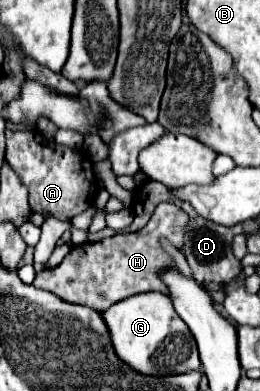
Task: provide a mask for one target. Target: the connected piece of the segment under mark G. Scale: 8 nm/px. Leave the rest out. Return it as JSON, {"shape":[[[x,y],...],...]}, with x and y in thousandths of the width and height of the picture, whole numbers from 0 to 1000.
{"shape":[[[615,744],[531,749],[438,775],[392,811],[415,826],[446,908],[500,939],[523,939],[523,949],[546,949],[554,959],[654,959],[769,944],[754,872],[723,831],[669,795],[646,754],[623,754]]]}

